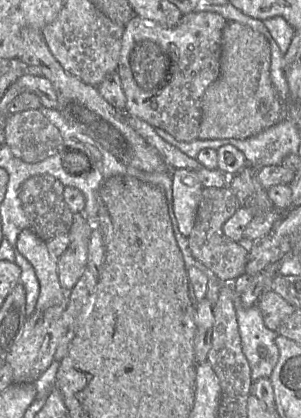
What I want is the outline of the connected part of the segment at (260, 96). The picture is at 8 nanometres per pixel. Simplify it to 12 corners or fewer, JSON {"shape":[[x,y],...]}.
{"shape":[[236,21],[197,139],[246,139],[285,118],[270,45]]}

